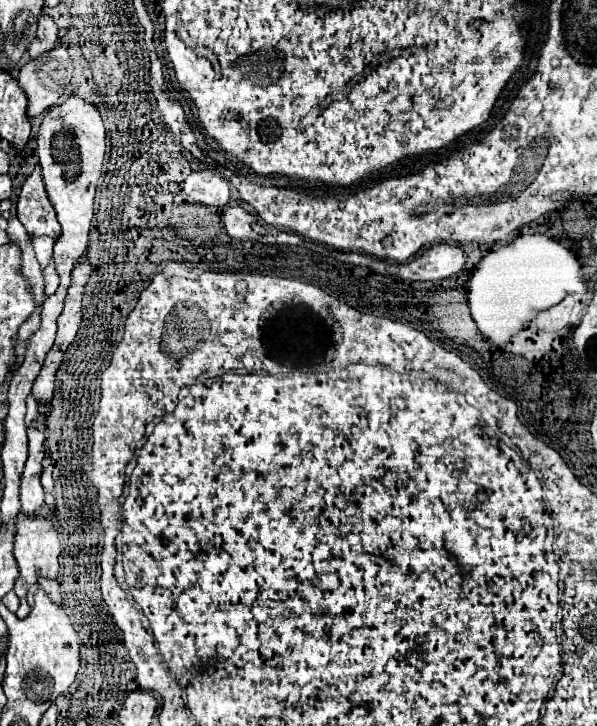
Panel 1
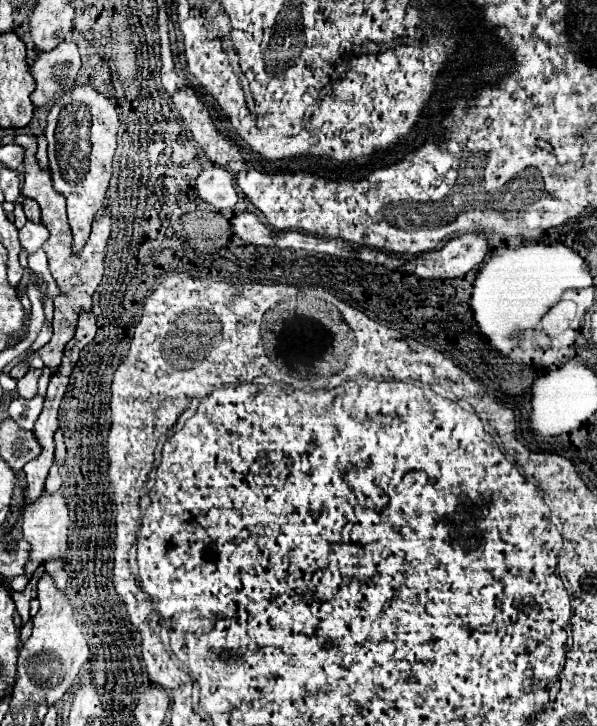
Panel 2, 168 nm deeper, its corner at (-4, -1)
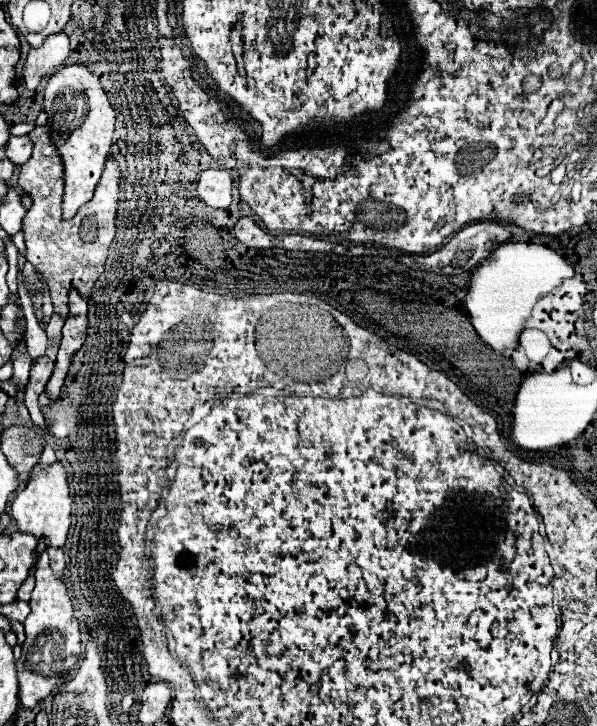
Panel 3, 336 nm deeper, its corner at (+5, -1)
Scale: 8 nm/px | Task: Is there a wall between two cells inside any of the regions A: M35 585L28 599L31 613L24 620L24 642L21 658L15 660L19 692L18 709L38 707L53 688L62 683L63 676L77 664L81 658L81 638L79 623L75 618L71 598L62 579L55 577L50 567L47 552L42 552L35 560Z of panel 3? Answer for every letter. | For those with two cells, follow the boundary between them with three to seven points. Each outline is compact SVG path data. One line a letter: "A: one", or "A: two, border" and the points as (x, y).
A: one

